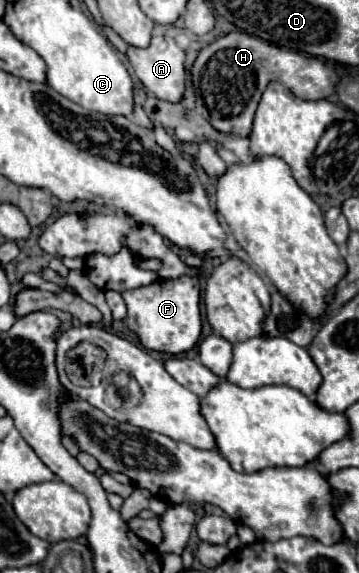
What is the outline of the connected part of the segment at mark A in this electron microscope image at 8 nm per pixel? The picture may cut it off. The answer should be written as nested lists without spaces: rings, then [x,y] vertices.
[[[153,37],[151,45],[147,49],[129,47],[127,59],[129,59],[131,67],[135,69],[137,79],[145,85],[145,89],[149,93],[153,93],[155,97],[159,97],[163,101],[169,101],[169,103],[179,103],[183,99],[185,81],[187,81],[185,51],[171,37]]]

